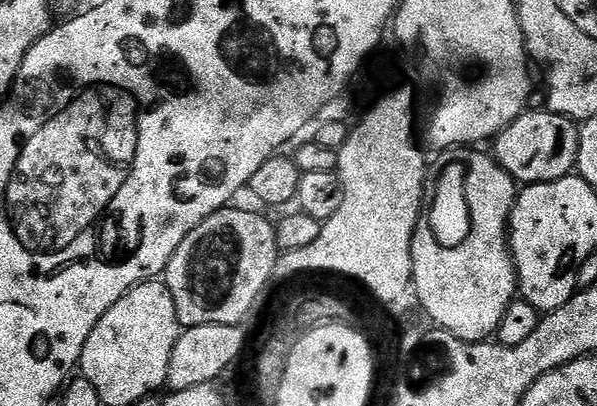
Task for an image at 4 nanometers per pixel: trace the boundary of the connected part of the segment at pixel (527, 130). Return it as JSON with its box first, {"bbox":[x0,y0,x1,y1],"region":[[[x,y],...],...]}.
{"bbox":[493,109,579,184],"region":[[[528,109],[518,115],[493,140],[495,160],[515,179],[516,184],[548,183],[572,174],[579,162],[579,127],[576,120],[546,109]]]}

